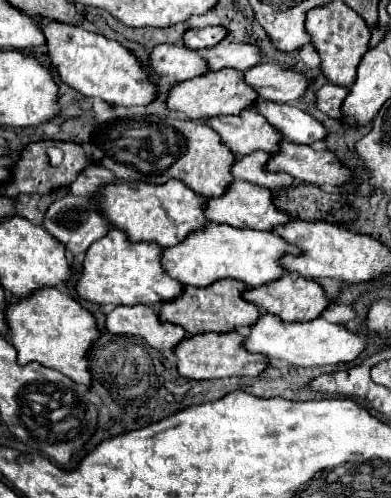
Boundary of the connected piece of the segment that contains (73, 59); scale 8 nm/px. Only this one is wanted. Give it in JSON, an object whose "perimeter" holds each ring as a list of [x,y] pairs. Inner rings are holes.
{"perimeter":[[[37,17],[41,25],[41,33],[45,35],[45,47],[47,47],[47,59],[51,61],[51,69],[55,69],[63,83],[73,87],[85,97],[99,97],[113,105],[125,105],[125,107],[145,107],[153,95],[155,85],[149,81],[147,73],[141,69],[139,61],[131,51],[127,51],[117,41],[105,39],[103,35],[85,31],[77,25],[59,23],[59,21],[47,21],[43,17]]]}

